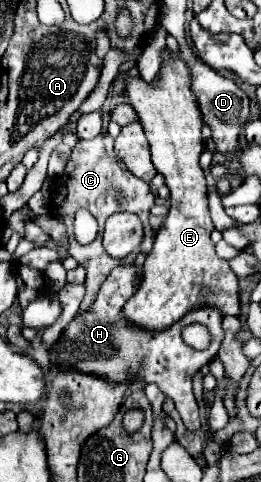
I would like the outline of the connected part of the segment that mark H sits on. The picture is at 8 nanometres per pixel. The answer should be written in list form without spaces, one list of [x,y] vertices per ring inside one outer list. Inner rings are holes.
[[[134,264],[130,266],[118,266],[114,268],[108,278],[102,282],[98,296],[94,304],[80,312],[60,334],[52,350],[56,356],[58,368],[76,368],[78,372],[84,370],[84,374],[94,374],[104,380],[110,380],[110,384],[124,384],[128,380],[132,382],[144,382],[144,384],[156,384],[160,392],[174,400],[176,410],[182,416],[182,422],[188,430],[196,432],[200,428],[200,416],[198,416],[198,404],[192,394],[192,376],[206,366],[220,350],[220,344],[224,340],[224,330],[220,328],[220,320],[224,314],[218,308],[198,308],[182,316],[176,324],[172,324],[166,330],[154,330],[148,332],[146,328],[140,328],[132,324],[128,318],[124,318],[122,310],[128,298],[140,288],[138,268]],[[188,324],[204,324],[212,334],[212,344],[206,350],[194,350],[182,342],[182,328]]]

